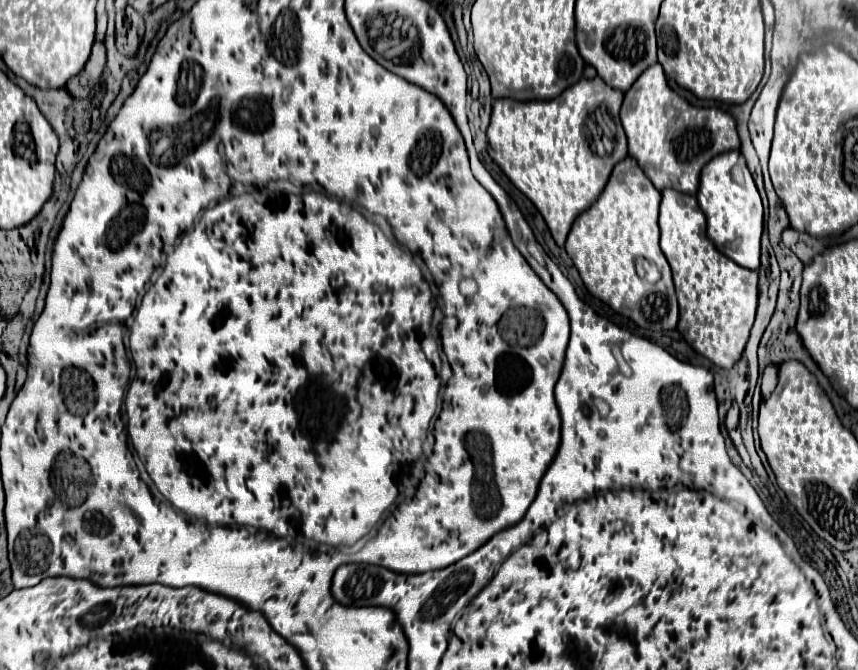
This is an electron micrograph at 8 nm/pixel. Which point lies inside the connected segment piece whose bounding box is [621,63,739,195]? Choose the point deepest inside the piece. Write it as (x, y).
(671, 140)

